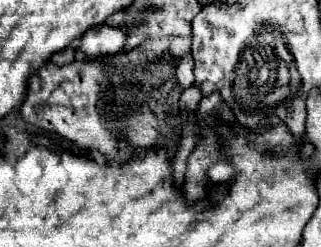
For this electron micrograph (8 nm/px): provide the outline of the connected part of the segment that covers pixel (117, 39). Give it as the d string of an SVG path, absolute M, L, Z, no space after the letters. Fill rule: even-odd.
M98 26L98 28L90 28L90 32L80 36L80 52L86 54L88 58L96 58L96 56L110 56L116 54L118 50L122 50L126 42L124 30L122 28L112 28L112 26Z

